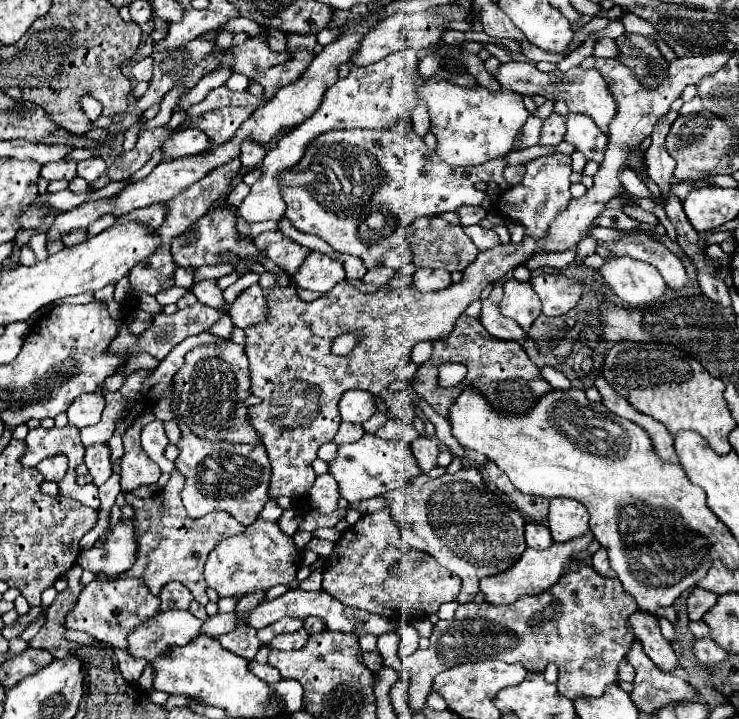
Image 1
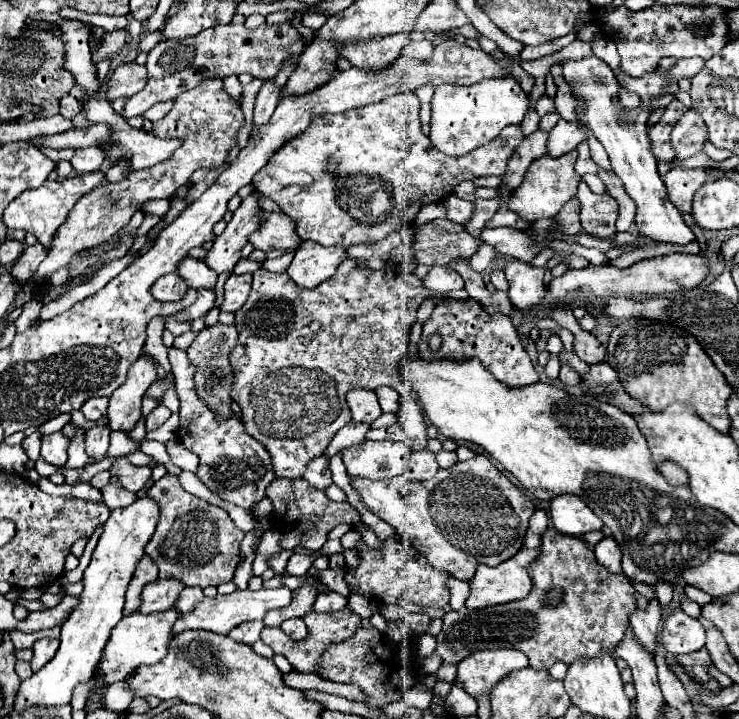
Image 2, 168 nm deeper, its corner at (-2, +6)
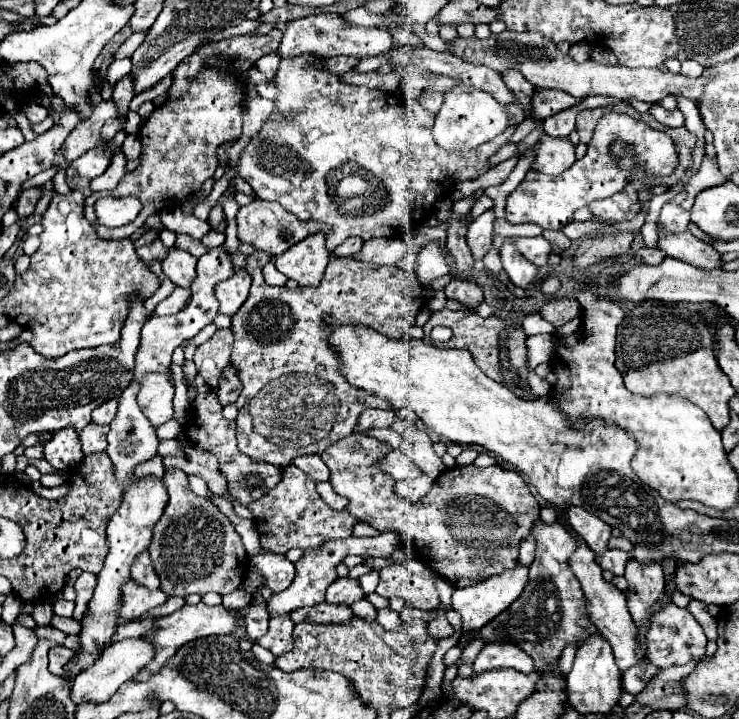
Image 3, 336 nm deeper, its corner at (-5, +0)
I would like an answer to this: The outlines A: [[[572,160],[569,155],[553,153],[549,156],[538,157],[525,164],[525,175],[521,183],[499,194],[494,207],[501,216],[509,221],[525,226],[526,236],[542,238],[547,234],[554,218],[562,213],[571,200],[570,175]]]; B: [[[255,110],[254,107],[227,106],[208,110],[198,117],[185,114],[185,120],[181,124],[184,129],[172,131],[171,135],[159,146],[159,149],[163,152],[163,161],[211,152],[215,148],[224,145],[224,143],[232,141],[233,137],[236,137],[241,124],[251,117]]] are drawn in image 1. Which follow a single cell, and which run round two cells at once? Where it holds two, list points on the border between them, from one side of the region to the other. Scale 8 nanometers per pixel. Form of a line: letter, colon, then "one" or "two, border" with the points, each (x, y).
A: one
B: two, border (184, 128), (198, 128), (206, 136), (206, 151)

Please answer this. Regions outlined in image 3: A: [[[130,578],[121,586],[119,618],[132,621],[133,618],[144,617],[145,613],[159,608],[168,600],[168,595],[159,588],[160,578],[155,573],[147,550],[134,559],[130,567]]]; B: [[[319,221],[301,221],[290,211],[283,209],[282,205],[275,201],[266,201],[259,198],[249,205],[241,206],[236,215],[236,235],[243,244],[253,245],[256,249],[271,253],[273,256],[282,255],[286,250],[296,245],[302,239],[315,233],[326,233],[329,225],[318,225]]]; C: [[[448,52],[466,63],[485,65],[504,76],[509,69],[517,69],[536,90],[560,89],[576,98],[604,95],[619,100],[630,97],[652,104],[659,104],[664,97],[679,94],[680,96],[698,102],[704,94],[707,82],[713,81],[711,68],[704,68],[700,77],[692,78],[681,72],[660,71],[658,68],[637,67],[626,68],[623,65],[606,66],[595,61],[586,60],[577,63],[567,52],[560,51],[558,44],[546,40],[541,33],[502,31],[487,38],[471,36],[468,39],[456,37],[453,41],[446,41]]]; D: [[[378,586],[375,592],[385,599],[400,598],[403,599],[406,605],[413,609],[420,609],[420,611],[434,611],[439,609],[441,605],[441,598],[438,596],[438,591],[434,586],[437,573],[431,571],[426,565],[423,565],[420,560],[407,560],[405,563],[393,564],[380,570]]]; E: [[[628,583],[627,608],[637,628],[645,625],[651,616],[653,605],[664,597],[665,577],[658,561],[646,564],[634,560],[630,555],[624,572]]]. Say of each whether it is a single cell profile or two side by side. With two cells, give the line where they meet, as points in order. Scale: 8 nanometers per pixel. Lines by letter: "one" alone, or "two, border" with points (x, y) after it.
A: two, border (131, 577), (137, 584), (152, 589), (158, 588)
B: one
C: one
D: one
E: one

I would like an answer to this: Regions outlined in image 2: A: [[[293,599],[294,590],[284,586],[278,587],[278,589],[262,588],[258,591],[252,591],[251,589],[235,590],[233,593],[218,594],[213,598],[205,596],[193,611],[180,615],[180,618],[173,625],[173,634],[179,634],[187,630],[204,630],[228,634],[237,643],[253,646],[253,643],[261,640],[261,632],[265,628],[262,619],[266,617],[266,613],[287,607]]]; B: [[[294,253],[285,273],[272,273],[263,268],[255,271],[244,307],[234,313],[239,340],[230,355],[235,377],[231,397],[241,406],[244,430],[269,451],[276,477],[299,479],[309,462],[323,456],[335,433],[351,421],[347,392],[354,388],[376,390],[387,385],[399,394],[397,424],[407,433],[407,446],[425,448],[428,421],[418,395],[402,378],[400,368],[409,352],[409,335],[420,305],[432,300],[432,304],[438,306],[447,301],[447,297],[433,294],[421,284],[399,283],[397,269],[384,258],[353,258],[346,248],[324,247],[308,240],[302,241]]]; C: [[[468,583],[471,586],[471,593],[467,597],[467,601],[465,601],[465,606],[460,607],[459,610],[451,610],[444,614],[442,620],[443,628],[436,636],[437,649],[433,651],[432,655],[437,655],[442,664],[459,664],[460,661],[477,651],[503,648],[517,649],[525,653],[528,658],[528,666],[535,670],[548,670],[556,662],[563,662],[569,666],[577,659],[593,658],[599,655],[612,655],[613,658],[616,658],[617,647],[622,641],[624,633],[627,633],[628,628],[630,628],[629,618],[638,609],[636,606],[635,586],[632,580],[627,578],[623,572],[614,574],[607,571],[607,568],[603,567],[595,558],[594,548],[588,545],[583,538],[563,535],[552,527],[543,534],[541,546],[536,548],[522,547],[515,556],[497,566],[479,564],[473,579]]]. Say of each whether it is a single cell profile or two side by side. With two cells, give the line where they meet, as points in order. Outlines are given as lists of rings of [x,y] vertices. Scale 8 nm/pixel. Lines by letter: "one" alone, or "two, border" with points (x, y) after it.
A: two, border (261, 620), (246, 620), (234, 626), (227, 633)
B: two, border (350, 256), (336, 267), (331, 276), (313, 288), (297, 285), (286, 272)
C: two, border (541, 546), (538, 557), (528, 570), (532, 587), (523, 598), (482, 608), (465, 606)

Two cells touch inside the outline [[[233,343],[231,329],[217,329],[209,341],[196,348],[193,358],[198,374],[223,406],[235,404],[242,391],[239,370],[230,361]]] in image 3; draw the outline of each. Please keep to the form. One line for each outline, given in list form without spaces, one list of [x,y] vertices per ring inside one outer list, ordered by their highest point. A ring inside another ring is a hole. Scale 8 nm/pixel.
[[[217,329],[213,337],[196,348],[193,361],[198,374],[215,391],[223,369],[231,364],[234,338],[231,329]]]
[[[228,364],[223,369],[218,380],[218,387],[214,391],[218,402],[223,406],[235,404],[241,391],[242,384],[239,378],[239,370],[234,368],[234,365]]]

